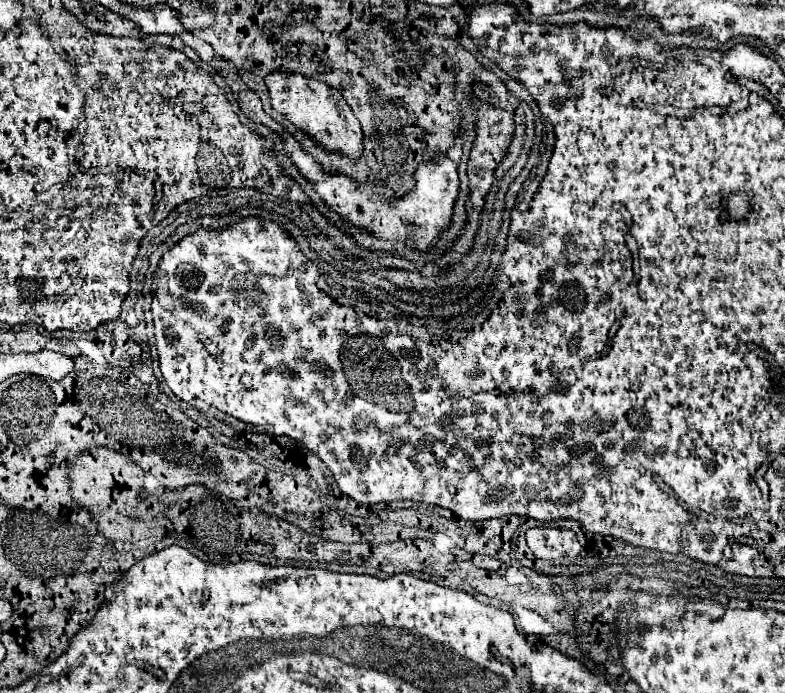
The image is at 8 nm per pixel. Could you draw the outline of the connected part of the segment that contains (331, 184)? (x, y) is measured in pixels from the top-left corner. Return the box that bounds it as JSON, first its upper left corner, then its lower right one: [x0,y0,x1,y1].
[284,137,460,253]

